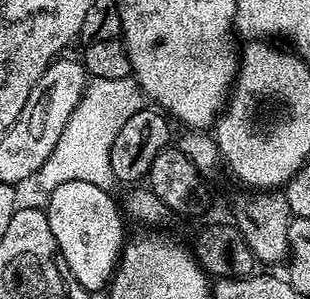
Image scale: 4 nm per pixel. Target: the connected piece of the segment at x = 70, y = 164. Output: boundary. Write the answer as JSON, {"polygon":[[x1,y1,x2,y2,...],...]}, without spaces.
{"polygon":[[133,77,122,80,91,78,82,100,72,109,72,117,68,117,68,125,64,125,64,133,60,133,60,141,56,141,56,149,52,149,52,157,48,157,38,171,36,184,42,193,49,193,56,185,65,185,68,181,88,181,88,185,113,188,116,180,110,164,112,141,116,141,116,133,120,133,124,121,143,107,142,89]]}

